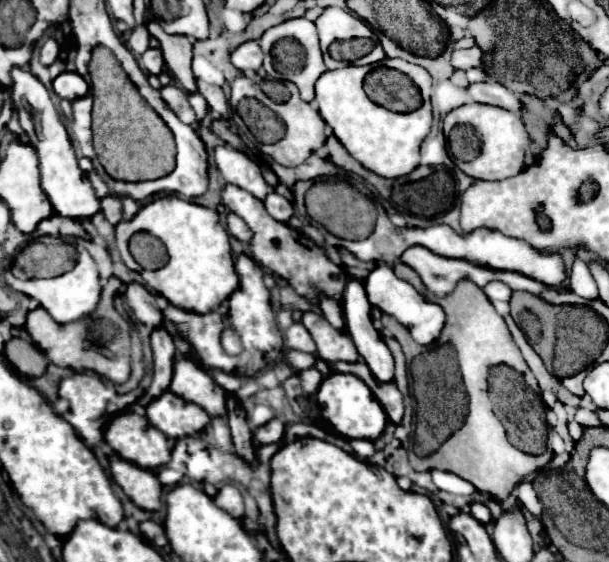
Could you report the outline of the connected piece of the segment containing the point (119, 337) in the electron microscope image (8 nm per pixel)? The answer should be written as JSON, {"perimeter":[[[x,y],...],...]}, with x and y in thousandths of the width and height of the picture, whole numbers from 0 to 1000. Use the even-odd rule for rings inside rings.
{"perimeter":[[[169,514],[163,546],[156,553],[153,571],[126,571],[117,578],[97,578],[71,546],[54,550],[44,560],[41,585],[51,596],[54,610],[77,632],[77,639],[94,649],[94,653],[110,653],[120,660],[156,660],[159,667],[169,667],[182,674],[186,681],[205,681],[215,667],[215,649],[212,649],[212,578],[202,571],[202,564],[189,553],[186,546],[186,528],[192,518]],[[163,571],[176,571],[176,582],[192,589],[186,593],[176,607],[156,607],[149,600],[149,585],[163,578]]]}

